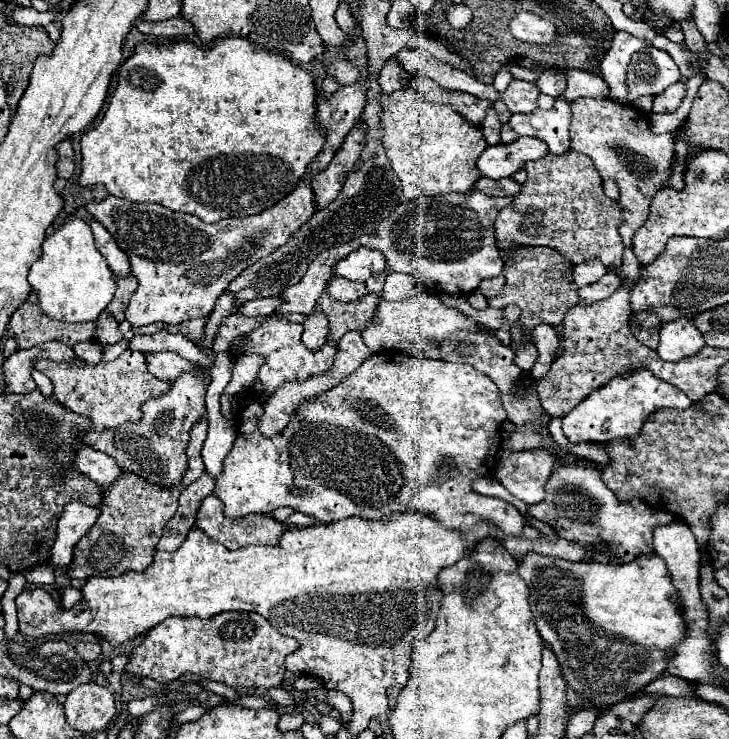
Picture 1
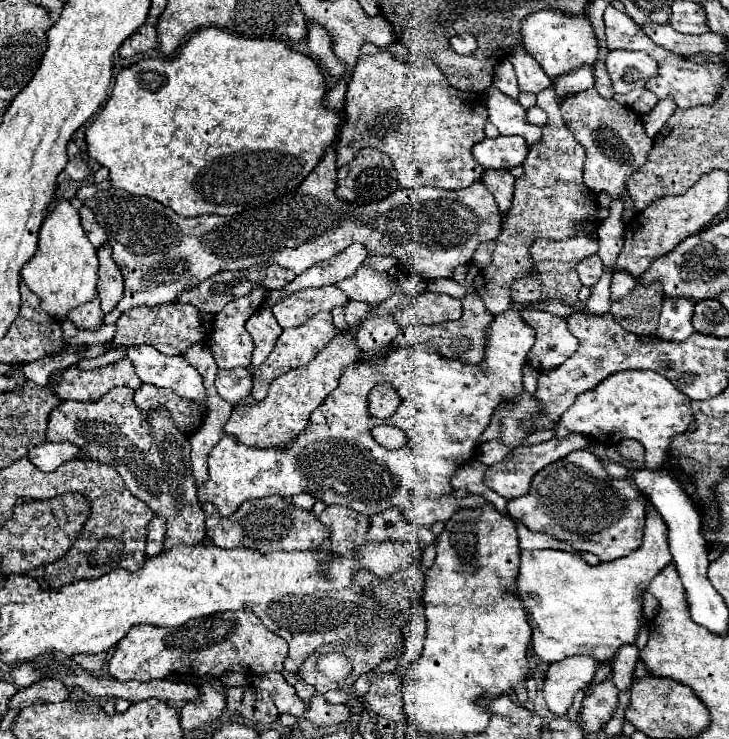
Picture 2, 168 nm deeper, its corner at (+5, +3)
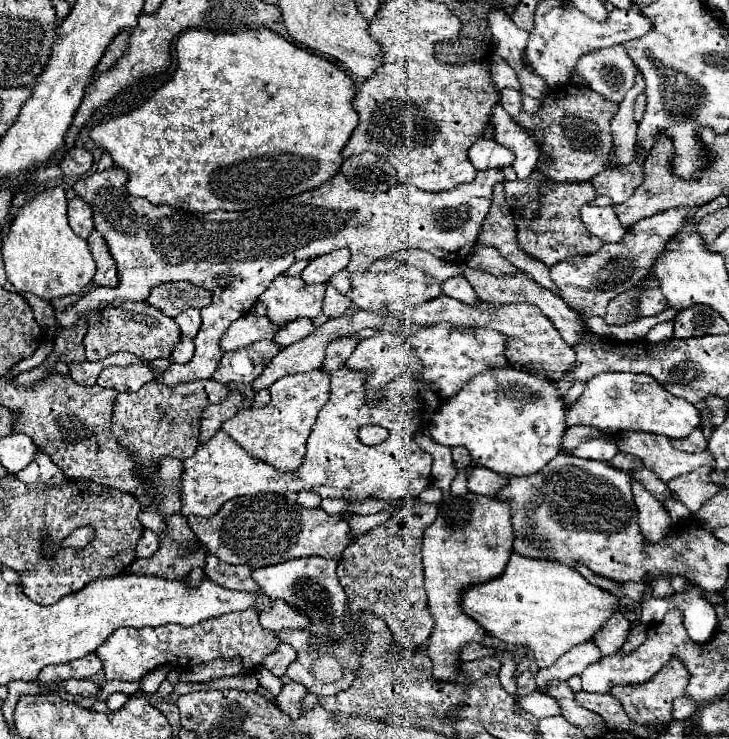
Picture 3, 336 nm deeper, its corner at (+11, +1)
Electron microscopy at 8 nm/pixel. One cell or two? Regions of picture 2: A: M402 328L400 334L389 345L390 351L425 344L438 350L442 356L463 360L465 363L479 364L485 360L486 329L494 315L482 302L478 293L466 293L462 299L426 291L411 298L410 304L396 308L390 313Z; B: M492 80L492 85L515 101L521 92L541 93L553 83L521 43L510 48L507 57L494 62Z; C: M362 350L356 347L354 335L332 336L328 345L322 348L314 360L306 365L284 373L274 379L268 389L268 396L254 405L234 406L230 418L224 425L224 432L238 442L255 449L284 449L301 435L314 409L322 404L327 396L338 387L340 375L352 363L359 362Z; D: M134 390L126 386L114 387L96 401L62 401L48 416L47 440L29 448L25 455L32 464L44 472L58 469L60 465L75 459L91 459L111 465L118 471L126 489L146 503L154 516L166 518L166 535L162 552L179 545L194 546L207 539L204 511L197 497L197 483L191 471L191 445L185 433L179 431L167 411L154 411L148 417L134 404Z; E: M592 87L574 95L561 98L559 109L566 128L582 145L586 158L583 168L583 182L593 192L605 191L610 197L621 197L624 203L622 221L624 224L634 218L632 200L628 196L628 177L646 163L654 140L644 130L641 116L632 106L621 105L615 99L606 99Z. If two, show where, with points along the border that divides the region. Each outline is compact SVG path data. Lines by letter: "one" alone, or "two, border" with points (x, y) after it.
A: two, border (461, 300), (461, 316), (454, 321), (432, 323), (429, 325), (411, 325), (402, 329)
B: two, border (507, 57), (515, 74), (521, 91)
C: one
D: two, border (47, 440), (70, 442), (78, 450), (76, 458)
E: one

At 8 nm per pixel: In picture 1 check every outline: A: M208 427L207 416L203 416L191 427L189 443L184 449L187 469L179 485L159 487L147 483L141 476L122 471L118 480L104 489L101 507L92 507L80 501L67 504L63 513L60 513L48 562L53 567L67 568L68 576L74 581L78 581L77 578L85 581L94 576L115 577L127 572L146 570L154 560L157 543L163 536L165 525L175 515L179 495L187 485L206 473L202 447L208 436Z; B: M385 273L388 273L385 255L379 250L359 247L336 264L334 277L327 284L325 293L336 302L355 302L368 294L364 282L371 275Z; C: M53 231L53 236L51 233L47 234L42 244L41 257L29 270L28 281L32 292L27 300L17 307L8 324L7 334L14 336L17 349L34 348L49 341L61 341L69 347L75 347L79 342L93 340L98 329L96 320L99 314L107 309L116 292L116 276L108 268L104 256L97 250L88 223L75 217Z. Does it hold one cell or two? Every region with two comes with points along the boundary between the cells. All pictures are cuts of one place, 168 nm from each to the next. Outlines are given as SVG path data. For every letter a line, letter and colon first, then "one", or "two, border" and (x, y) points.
A: two, border (100, 507), (99, 515), (75, 545), (73, 559), (66, 567)
B: two, border (334, 275), (341, 275), (363, 283)
C: two, border (32, 291), (36, 294), (38, 307), (55, 319), (70, 323), (95, 321)

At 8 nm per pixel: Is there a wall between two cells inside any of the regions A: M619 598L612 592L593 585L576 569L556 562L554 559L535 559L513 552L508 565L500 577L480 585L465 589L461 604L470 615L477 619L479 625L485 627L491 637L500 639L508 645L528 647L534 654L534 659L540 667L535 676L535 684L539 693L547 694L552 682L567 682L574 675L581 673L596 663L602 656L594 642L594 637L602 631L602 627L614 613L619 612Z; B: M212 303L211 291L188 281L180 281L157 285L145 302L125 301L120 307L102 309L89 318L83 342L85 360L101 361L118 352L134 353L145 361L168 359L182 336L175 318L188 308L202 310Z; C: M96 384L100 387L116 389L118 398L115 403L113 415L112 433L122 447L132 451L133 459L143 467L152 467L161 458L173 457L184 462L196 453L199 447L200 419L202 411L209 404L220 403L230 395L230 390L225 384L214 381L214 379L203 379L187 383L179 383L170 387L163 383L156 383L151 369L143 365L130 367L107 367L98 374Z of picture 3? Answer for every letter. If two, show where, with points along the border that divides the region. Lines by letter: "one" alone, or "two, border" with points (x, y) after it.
A: two, border (592, 642), (587, 641), (574, 645), (550, 666), (541, 668)
B: two, border (145, 302), (152, 304), (174, 318)
C: two, border (154, 379), (144, 383), (136, 390), (119, 392)

